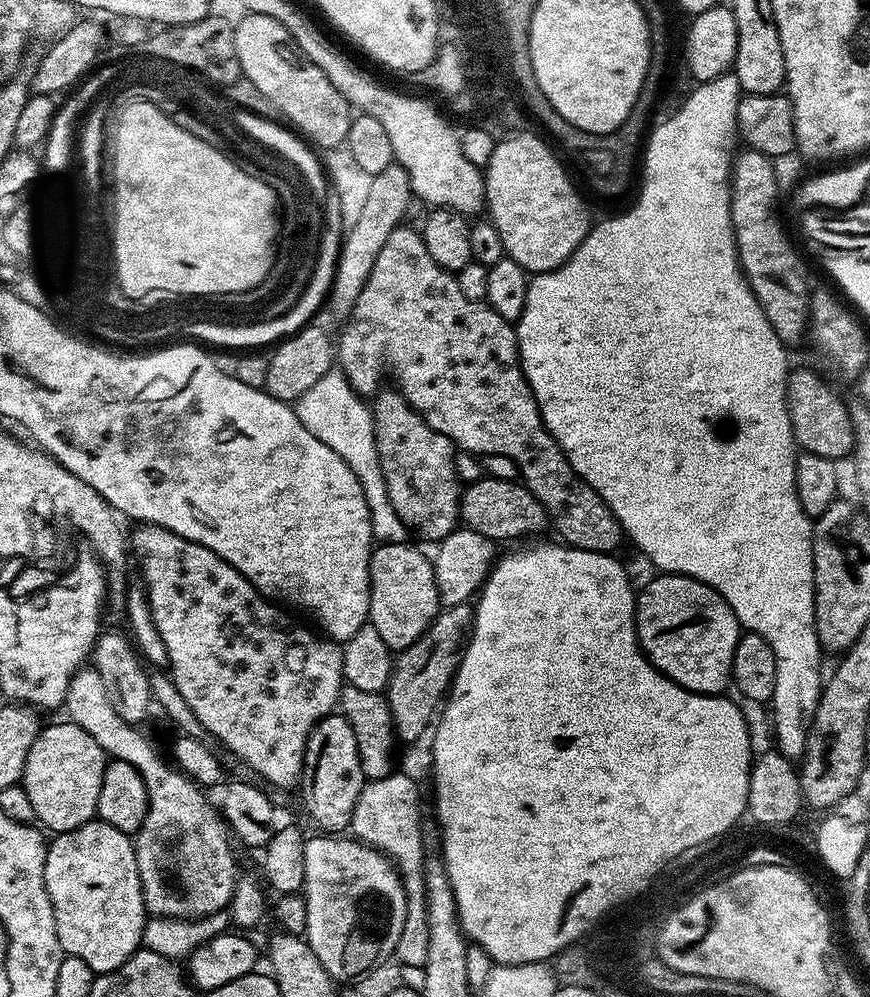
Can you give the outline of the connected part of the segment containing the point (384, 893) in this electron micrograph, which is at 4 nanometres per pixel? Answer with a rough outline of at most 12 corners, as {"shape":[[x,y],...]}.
{"shape":[[336,834],[304,842],[306,939],[333,981],[393,959],[396,865]]}

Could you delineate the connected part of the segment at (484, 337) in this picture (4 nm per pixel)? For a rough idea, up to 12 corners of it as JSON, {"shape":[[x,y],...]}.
{"shape":[[399,226],[334,344],[375,397],[506,454],[570,548],[622,529],[544,427],[515,327]]}

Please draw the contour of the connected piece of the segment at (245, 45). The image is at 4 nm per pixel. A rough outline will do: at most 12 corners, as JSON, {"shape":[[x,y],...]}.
{"shape":[[257,12],[234,27],[242,76],[324,150],[348,138],[353,109]]}

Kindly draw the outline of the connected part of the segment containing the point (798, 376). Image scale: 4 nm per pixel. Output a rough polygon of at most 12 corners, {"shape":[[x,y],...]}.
{"shape":[[819,371],[788,373],[790,426],[803,451],[851,457],[848,404]]}

